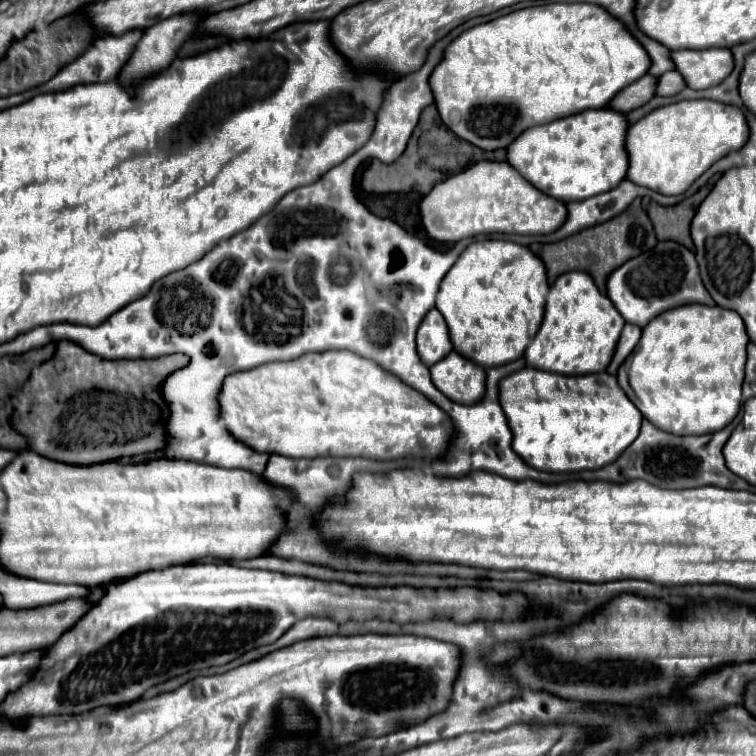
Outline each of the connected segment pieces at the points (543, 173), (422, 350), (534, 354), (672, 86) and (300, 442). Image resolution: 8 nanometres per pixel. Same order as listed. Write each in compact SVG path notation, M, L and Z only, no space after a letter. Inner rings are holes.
M613 108L579 112L577 116L565 116L523 132L507 148L507 162L535 188L557 200L585 200L589 196L597 196L597 192L609 192L609 188L617 188L617 184L627 178L627 130L627 116Z
M429 310L417 330L417 352L427 366L437 364L453 350L447 324L439 310Z
M565 272L551 286L543 324L525 350L527 366L565 376L605 372L613 360L623 326L623 316L613 302L599 292L587 272Z
M677 70L665 72L659 78L659 86L657 86L657 96L675 96L677 92L681 92L685 88L685 80Z
M327 350L327 352L309 352L301 358L289 360L289 362L271 362L257 366L249 372L235 372L227 376L221 390L221 420L229 428L229 432L251 446L257 452L267 454L281 454L289 458L317 458L317 456L365 456L369 460L399 460L405 456L417 456L421 460L435 460L437 456L445 456L449 452L449 440L453 440L453 420L449 420L449 414L445 410L437 408L427 396L421 396L421 392L413 390L411 386L405 386L401 380L397 380L389 370L381 368L377 362L363 358L351 350Z

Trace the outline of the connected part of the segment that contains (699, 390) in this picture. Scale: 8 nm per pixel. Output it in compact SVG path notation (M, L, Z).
M687 304L659 314L643 328L643 336L629 358L629 366L621 366L619 386L641 414L657 428L673 434L705 434L725 428L739 412L741 384L745 378L749 336L737 312L721 306Z

